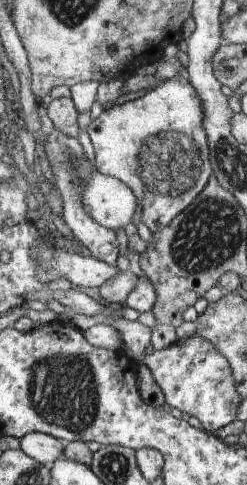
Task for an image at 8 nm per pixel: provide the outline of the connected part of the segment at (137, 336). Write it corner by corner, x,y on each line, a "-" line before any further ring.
116,311
98,312
92,316
72,315
70,321
83,332
97,324
116,326
123,341
124,350
128,356
132,356
136,360
141,360
141,356
145,354
144,350
151,344
152,329
150,327
146,327
138,319
130,321
124,318
122,314
118,316

